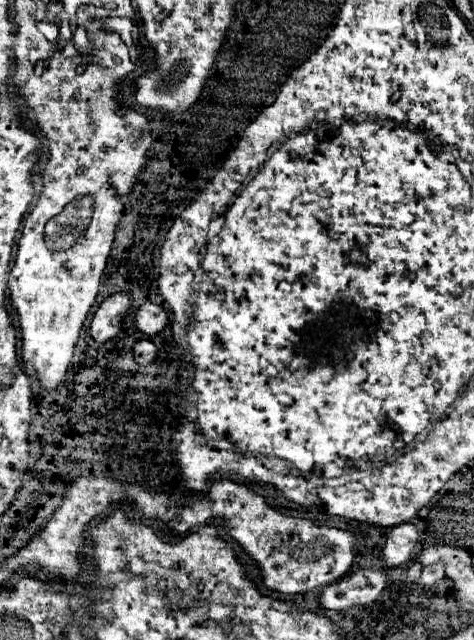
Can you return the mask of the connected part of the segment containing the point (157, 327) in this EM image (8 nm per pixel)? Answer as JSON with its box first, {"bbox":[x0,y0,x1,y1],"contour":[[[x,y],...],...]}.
{"bbox":[136,302,168,336],"contour":[[[146,302],[136,312],[136,326],[140,332],[144,332],[148,336],[160,334],[168,326],[168,314],[162,306]]]}

